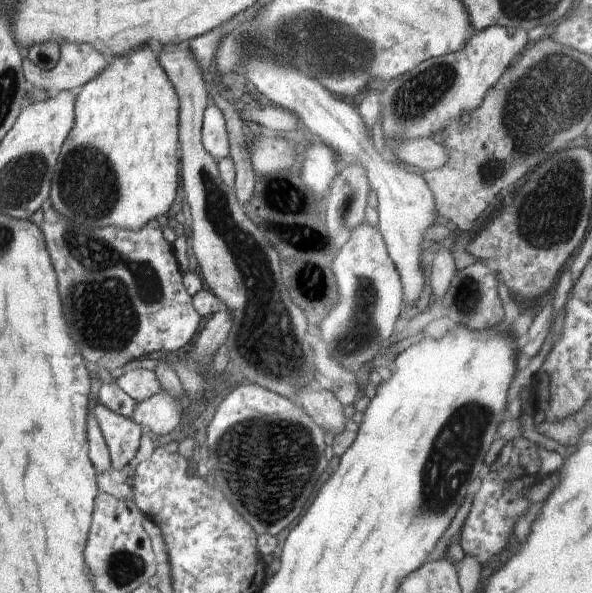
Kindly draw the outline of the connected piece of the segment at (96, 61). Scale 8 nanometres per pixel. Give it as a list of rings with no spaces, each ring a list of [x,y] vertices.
[[[61,42],[60,57],[57,64],[51,70],[41,70],[29,60],[28,56],[23,56],[23,72],[25,80],[32,84],[34,88],[39,88],[47,92],[47,96],[57,96],[63,91],[78,91],[84,84],[93,80],[101,70],[107,68],[107,60],[99,54],[93,46],[89,44],[71,44],[71,42]]]

